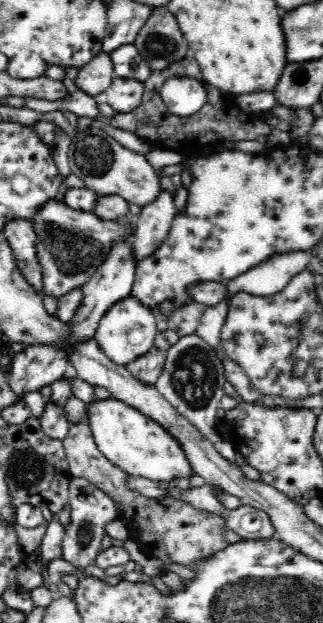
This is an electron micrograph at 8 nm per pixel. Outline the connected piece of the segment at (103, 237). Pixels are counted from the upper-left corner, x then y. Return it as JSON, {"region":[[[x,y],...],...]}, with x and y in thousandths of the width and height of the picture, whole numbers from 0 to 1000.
{"region":[[[186,316],[149,319],[105,340],[105,347],[84,353],[99,358],[111,372],[105,406],[130,433],[130,465],[121,469],[130,475],[173,480],[229,462],[251,461],[325,421],[347,392],[402,369],[418,372],[409,356],[303,352],[291,342],[217,334]]]}

